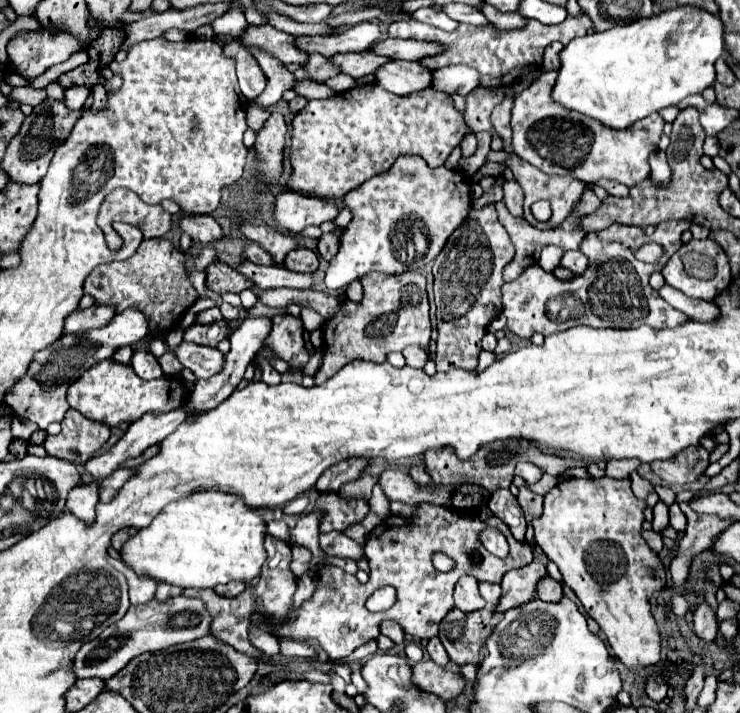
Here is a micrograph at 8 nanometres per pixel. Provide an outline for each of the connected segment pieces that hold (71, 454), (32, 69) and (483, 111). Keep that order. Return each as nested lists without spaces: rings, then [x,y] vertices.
[[[70,408],[62,420],[62,432],[58,436],[48,436],[44,448],[50,456],[84,464],[108,438],[110,428],[106,424],[90,420],[78,410]]]
[[[42,30],[14,36],[6,50],[14,72],[32,82],[50,66],[60,64],[78,52],[80,42],[70,34],[50,34],[48,30]]]
[[[476,88],[472,94],[466,96],[466,112],[464,120],[468,122],[470,130],[482,132],[482,130],[492,130],[490,124],[490,114],[494,106],[498,106],[504,100],[504,92],[498,88]]]

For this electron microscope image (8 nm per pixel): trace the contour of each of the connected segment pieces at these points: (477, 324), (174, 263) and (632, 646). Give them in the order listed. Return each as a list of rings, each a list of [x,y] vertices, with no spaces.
[[[494,204],[472,210],[462,226],[458,226],[458,230],[448,238],[432,266],[434,300],[438,308],[438,350],[434,356],[438,372],[448,372],[452,368],[474,370],[478,366],[478,354],[482,352],[480,340],[484,338],[488,324],[502,312],[502,268],[512,258],[514,246],[504,226],[498,222]]]
[[[166,238],[144,240],[136,254],[124,262],[102,264],[84,282],[84,294],[90,294],[98,306],[114,306],[116,314],[126,308],[136,308],[148,318],[152,336],[164,338],[172,332],[184,312],[198,300],[194,286],[186,280],[182,270],[184,254]]]
[[[564,478],[544,496],[544,514],[532,520],[536,532],[536,544],[542,552],[556,562],[562,572],[564,584],[572,588],[578,600],[584,604],[590,618],[598,622],[606,634],[614,654],[626,664],[628,670],[650,666],[660,662],[660,634],[650,612],[650,596],[666,586],[666,570],[662,558],[650,550],[642,538],[646,502],[640,502],[630,488],[630,480],[580,480]]]

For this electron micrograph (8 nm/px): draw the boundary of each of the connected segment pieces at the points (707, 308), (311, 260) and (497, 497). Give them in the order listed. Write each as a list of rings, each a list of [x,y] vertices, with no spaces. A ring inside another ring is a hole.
[[[664,284],[660,288],[660,296],[670,304],[674,306],[676,310],[684,312],[690,320],[694,322],[712,322],[720,316],[720,308],[716,306],[716,302],[708,302],[708,300],[692,300],[688,296],[684,296],[682,292],[674,290],[672,286]]]
[[[296,248],[292,252],[288,252],[284,266],[292,272],[304,272],[304,274],[312,274],[318,270],[318,256],[314,250],[310,248]]]
[[[500,488],[494,490],[490,494],[490,502],[488,508],[494,512],[494,516],[498,516],[504,524],[508,524],[508,528],[512,530],[514,538],[524,542],[524,534],[526,534],[526,518],[524,512],[520,510],[520,504],[516,500],[516,496],[508,490],[508,488]]]

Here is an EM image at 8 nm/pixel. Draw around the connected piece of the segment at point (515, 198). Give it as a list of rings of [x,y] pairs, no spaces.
[[[506,180],[504,182],[504,204],[508,208],[508,212],[516,218],[524,216],[524,208],[522,208],[522,200],[524,194],[520,190],[520,184],[516,180]]]

